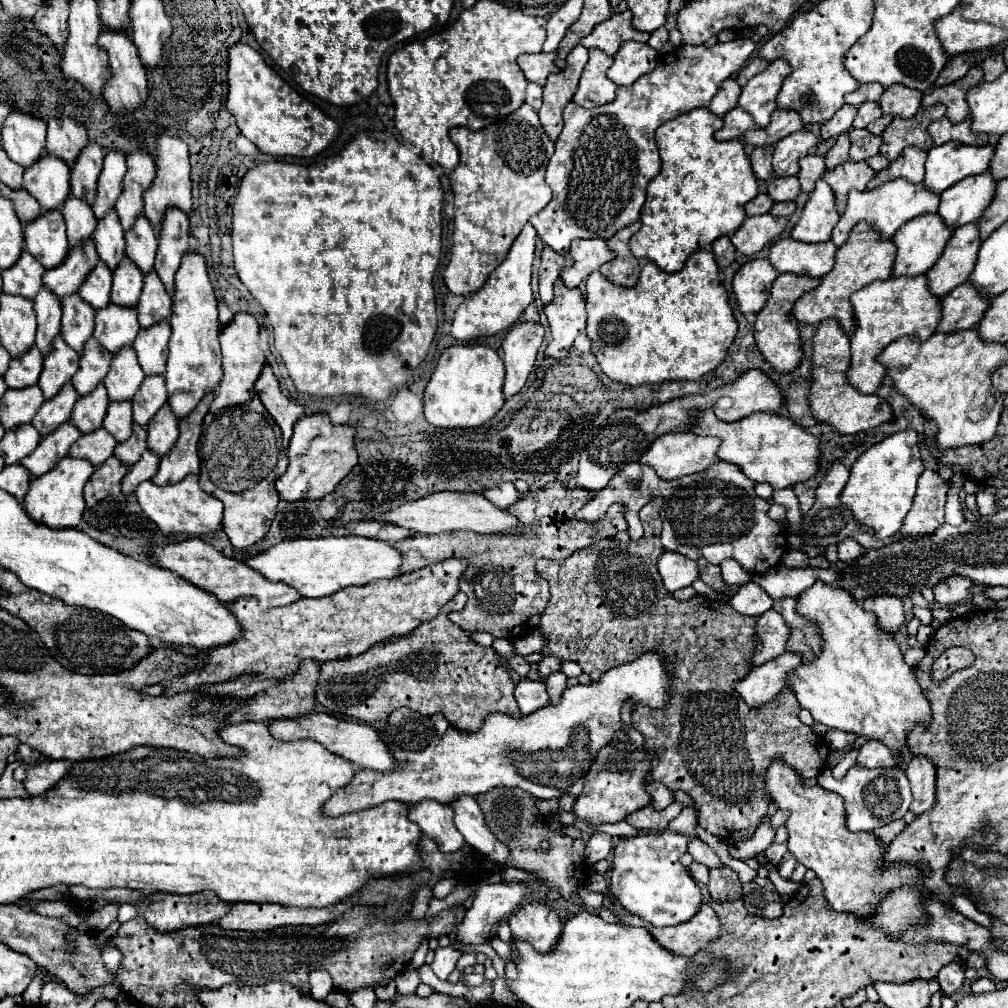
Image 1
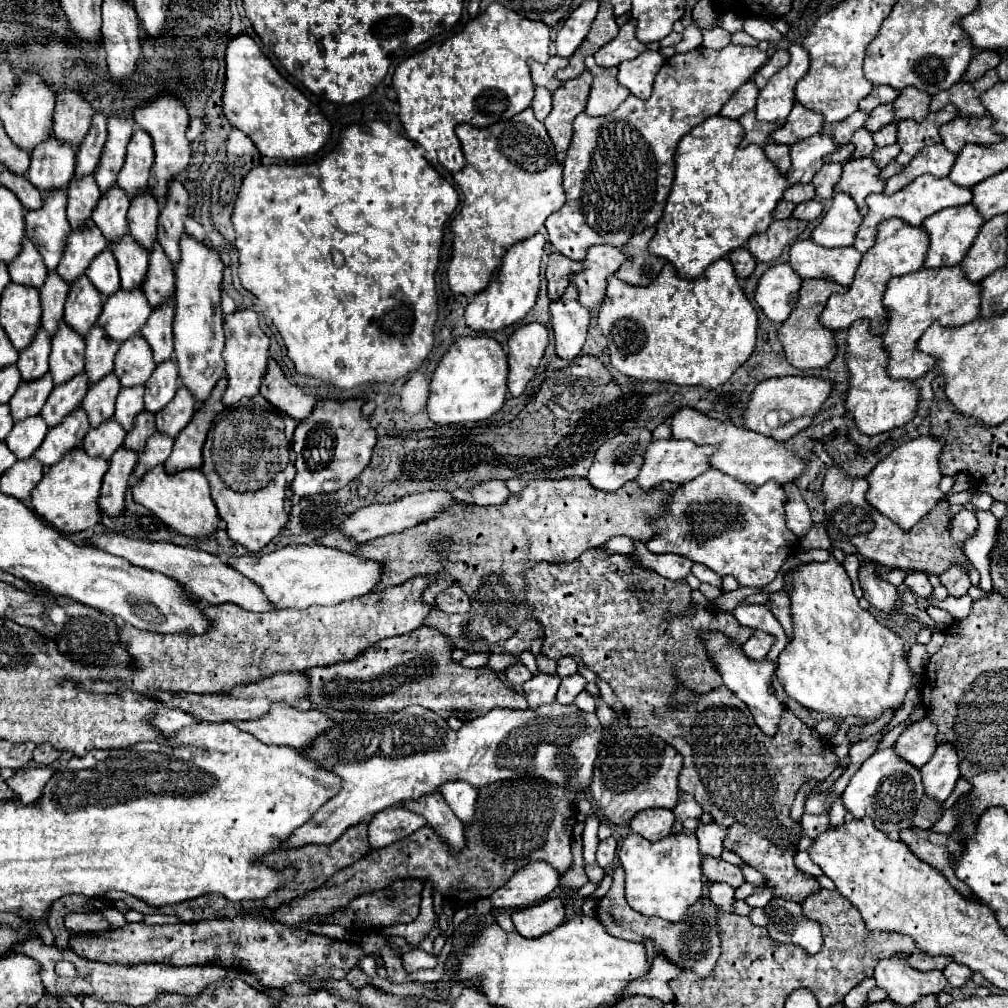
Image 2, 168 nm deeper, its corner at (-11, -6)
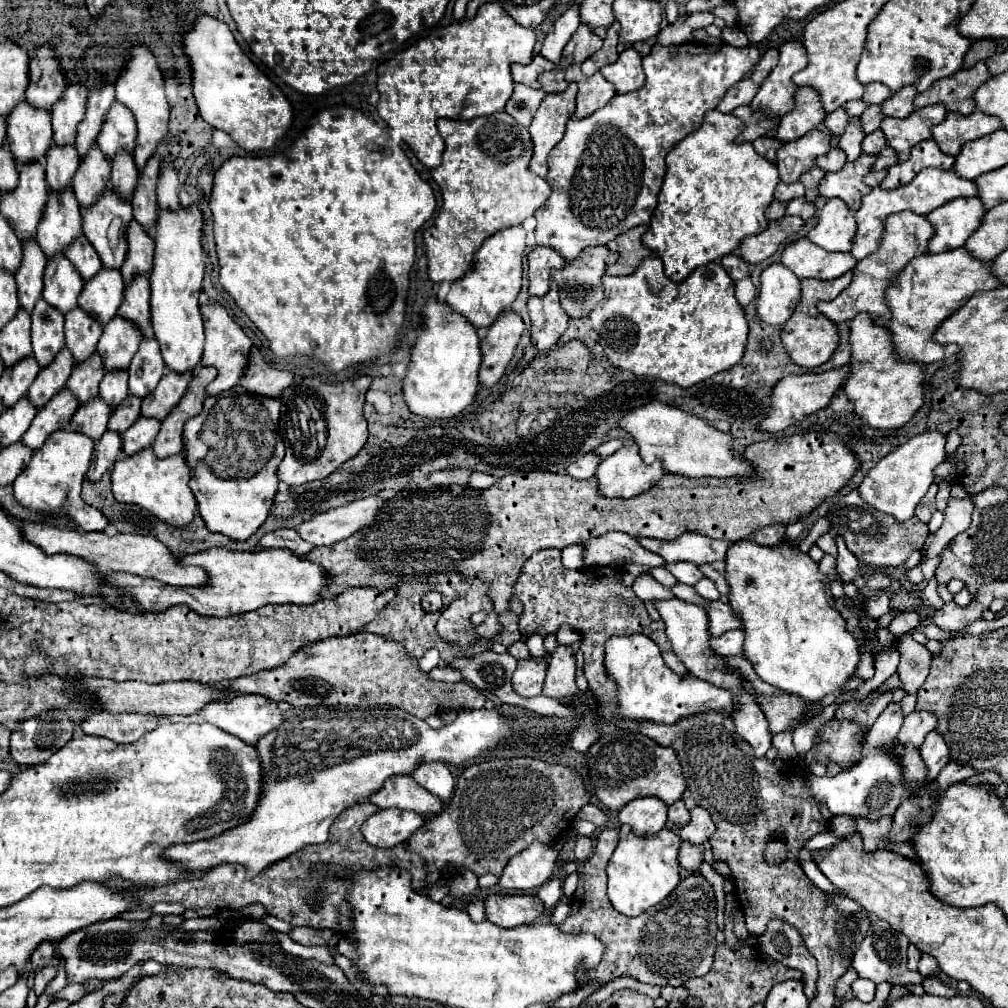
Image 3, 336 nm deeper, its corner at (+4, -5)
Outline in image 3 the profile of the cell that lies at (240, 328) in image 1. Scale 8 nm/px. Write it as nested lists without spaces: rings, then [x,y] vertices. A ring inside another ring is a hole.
[[[220,303],[202,305],[200,311],[204,317],[204,329],[206,329],[206,345],[204,345],[204,355],[202,355],[200,363],[202,365],[214,365],[218,369],[218,377],[208,385],[206,393],[218,395],[218,393],[232,389],[234,385],[240,383],[240,377],[244,375],[246,365],[248,365],[248,353],[250,353],[252,341]]]

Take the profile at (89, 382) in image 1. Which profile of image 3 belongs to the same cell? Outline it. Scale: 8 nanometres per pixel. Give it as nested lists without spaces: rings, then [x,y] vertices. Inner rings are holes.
[[[80,307],[72,313],[66,313],[66,347],[70,349],[76,363],[84,363],[88,357],[96,353],[96,343],[102,335],[102,325],[92,321],[88,313],[84,313]]]

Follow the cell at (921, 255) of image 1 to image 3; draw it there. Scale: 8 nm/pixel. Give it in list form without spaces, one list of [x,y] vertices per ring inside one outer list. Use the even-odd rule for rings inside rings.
[[[978,197],[954,199],[928,213],[926,219],[934,227],[934,235],[928,241],[928,253],[944,253],[962,247],[980,225],[984,213]]]

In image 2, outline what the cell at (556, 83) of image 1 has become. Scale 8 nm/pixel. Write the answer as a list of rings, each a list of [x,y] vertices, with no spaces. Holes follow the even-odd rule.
[[[585,70],[579,78],[565,82],[553,92],[553,110],[545,118],[545,128],[555,144],[557,154],[569,148],[573,136],[573,120],[579,112],[585,110],[589,90],[591,90],[591,72]]]

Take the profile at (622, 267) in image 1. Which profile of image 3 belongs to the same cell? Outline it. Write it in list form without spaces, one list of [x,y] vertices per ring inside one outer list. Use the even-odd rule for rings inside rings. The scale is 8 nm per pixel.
[[[642,225],[642,227],[636,227],[636,229],[630,229],[626,231],[624,235],[616,237],[614,241],[608,243],[608,249],[616,251],[620,257],[614,265],[610,265],[606,269],[606,275],[630,275],[638,269],[638,265],[652,255],[650,249],[646,249],[640,241],[640,237],[644,235],[648,227]]]

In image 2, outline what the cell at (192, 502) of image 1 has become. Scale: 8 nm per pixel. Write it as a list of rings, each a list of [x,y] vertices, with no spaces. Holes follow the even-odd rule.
[[[155,466],[131,488],[133,500],[155,512],[169,528],[187,536],[207,536],[217,530],[219,514],[211,498],[211,488],[201,470],[181,470],[179,474],[167,474],[163,466]]]

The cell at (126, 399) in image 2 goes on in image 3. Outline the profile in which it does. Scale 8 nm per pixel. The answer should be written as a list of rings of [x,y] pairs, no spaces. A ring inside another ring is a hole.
[[[106,373],[100,383],[100,397],[116,409],[128,397],[128,373]]]

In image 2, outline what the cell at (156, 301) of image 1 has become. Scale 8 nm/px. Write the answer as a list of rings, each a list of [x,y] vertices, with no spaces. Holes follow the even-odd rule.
[[[155,242],[155,246],[151,248],[151,254],[149,254],[147,282],[143,282],[143,286],[141,286],[151,308],[157,308],[159,304],[163,304],[173,294],[173,290],[175,290],[173,282],[175,282],[173,264],[165,256],[159,242]]]

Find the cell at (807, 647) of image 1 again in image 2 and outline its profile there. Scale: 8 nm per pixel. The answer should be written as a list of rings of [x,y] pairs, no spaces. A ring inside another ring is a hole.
[[[781,590],[781,592],[771,592],[769,594],[769,602],[767,608],[775,614],[775,618],[781,622],[781,626],[785,628],[785,634],[791,638],[791,618],[789,618],[789,596]]]

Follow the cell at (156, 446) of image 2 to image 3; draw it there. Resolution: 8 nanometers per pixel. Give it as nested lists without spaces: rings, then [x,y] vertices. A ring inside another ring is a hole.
[[[138,417],[136,425],[132,425],[122,435],[122,451],[126,455],[130,455],[130,457],[140,453],[142,449],[146,449],[146,447],[150,447],[154,443],[158,431],[160,431],[160,423],[158,421]]]

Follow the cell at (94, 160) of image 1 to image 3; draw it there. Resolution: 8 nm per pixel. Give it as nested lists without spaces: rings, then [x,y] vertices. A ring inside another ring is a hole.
[[[80,85],[68,87],[64,91],[64,97],[52,107],[54,143],[58,147],[76,143],[76,131],[86,113],[86,99],[88,99],[86,87]]]

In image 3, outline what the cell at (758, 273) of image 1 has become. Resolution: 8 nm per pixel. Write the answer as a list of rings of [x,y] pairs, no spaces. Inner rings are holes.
[[[772,263],[762,271],[756,297],[756,311],[762,321],[774,327],[784,325],[784,321],[788,321],[796,309],[798,299],[800,279],[796,279],[790,269],[786,269],[782,263]]]

